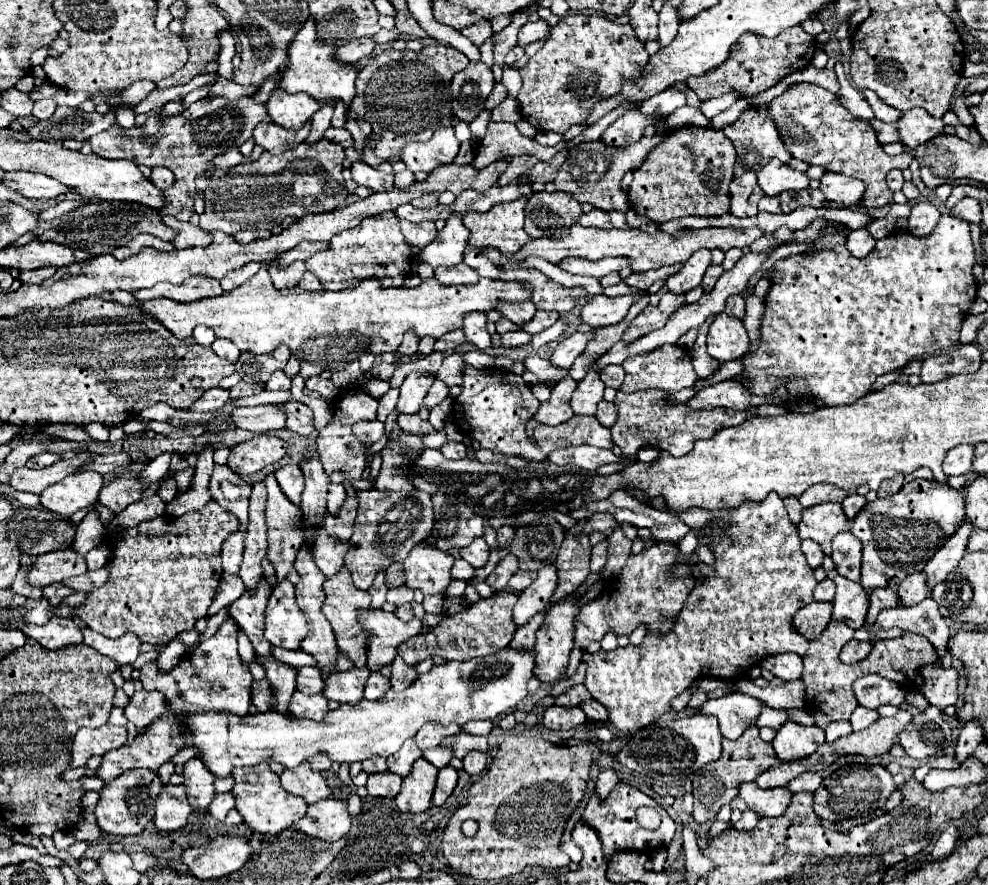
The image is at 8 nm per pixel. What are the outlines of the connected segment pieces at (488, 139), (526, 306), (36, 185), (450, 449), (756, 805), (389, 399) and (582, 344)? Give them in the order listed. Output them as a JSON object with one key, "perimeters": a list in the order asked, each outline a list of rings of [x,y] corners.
{"perimeters":[[[[490,122],[486,128],[484,138],[478,144],[478,152],[474,158],[476,168],[484,168],[504,156],[538,156],[542,162],[548,162],[564,144],[556,146],[542,146],[536,140],[524,138],[514,124],[508,122]]],[[[524,300],[524,302],[496,302],[496,310],[502,312],[508,320],[520,324],[520,322],[528,322],[528,318],[532,318],[532,314],[536,312],[536,306],[532,306],[532,302]]],[[[12,172],[4,176],[4,184],[12,190],[20,190],[20,194],[24,194],[26,198],[32,200],[50,200],[56,196],[66,196],[70,192],[76,192],[70,186],[64,186],[44,174],[34,174],[34,172]]],[[[446,442],[440,452],[442,452],[446,458],[464,458],[464,456],[466,456],[466,448],[464,448],[464,444],[460,444],[460,442]]],[[[744,782],[738,788],[738,798],[742,798],[750,810],[754,810],[760,816],[780,816],[788,802],[792,792],[786,788],[770,788],[762,790],[754,782]]],[[[390,388],[382,398],[380,398],[380,406],[378,406],[378,420],[384,422],[386,416],[396,408],[396,400],[398,400],[398,388]]],[[[574,332],[572,336],[560,340],[560,344],[556,346],[554,354],[548,358],[552,366],[556,368],[564,368],[564,370],[570,370],[570,366],[574,364],[574,360],[584,352],[586,348],[586,342],[592,338],[592,332],[586,332],[586,334],[580,334],[580,332]]]]}

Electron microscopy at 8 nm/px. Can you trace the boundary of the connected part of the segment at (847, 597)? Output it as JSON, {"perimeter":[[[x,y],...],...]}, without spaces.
{"perimeter":[[[830,556],[824,558],[822,568],[826,570],[828,578],[836,584],[836,598],[834,598],[834,618],[840,618],[850,628],[856,630],[856,626],[862,626],[866,622],[866,614],[870,608],[870,596],[864,590],[860,582],[852,582],[844,576],[840,576],[834,568],[834,562]]]}

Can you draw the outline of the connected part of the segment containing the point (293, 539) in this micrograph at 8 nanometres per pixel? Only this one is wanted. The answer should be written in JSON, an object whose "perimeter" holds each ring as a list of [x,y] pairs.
{"perimeter":[[[270,472],[266,478],[264,478],[264,484],[266,484],[266,490],[268,490],[268,500],[266,500],[266,526],[268,526],[268,558],[270,558],[270,564],[274,566],[276,570],[276,580],[282,582],[288,574],[288,570],[294,566],[294,558],[296,558],[296,550],[300,548],[302,544],[302,510],[288,502],[288,498],[284,496],[282,488],[278,486],[274,474]]]}

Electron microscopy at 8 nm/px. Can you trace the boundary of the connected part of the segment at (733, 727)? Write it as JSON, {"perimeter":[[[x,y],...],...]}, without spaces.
{"perimeter":[[[730,692],[724,698],[708,700],[700,712],[716,716],[722,726],[722,736],[732,740],[738,738],[748,726],[756,724],[756,718],[762,712],[762,702],[742,692]]]}

